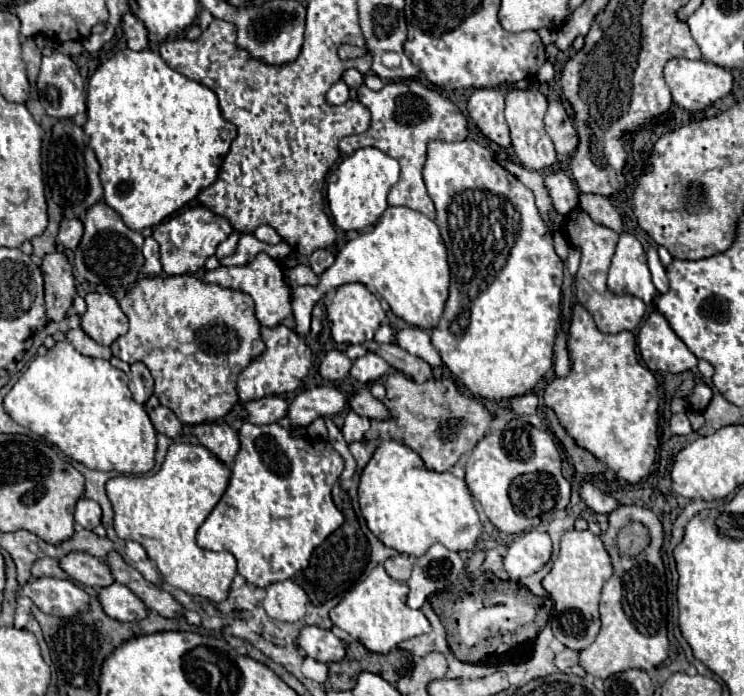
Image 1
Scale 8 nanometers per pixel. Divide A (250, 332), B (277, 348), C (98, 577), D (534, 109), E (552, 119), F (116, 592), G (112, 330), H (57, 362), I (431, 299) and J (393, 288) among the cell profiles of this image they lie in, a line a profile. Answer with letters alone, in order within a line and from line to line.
A
B
C
D
E
F
G
H
I J

